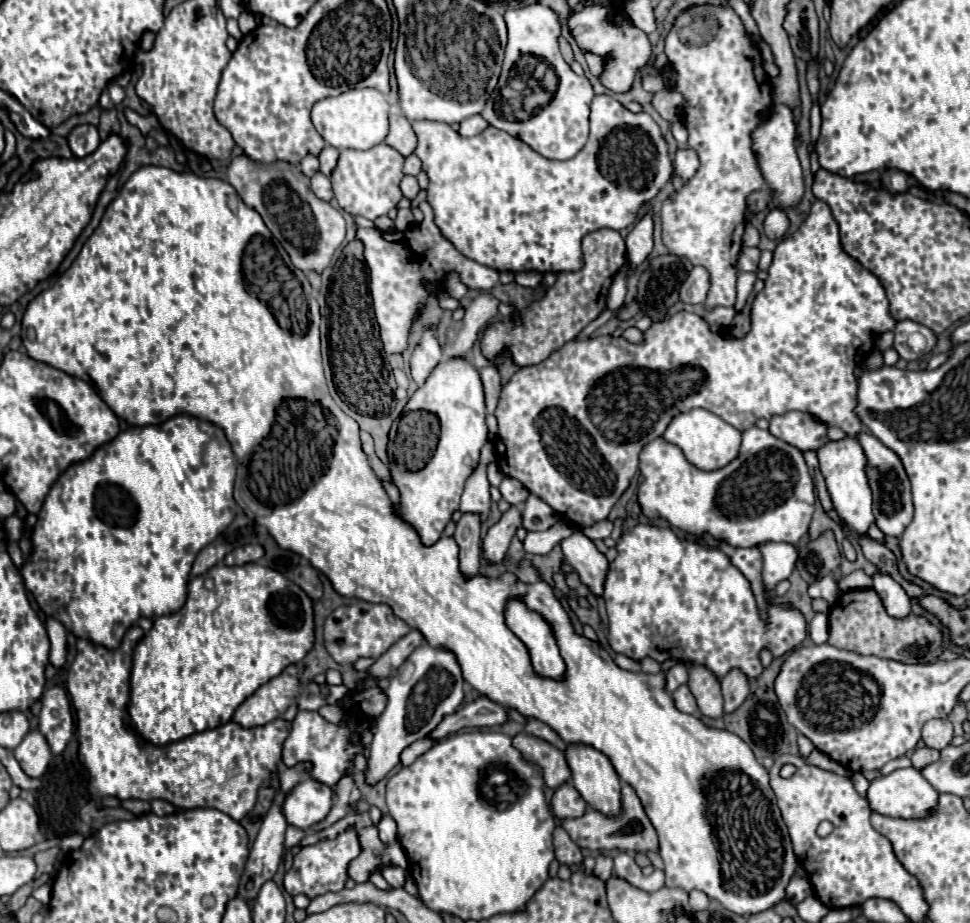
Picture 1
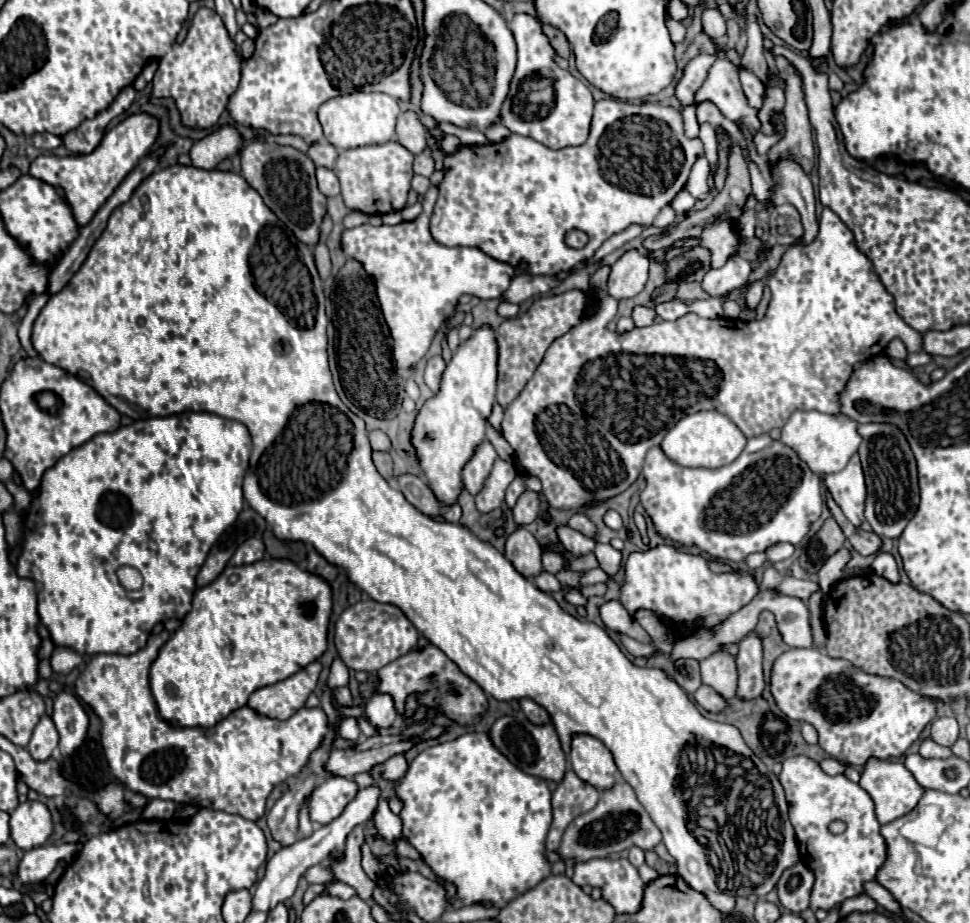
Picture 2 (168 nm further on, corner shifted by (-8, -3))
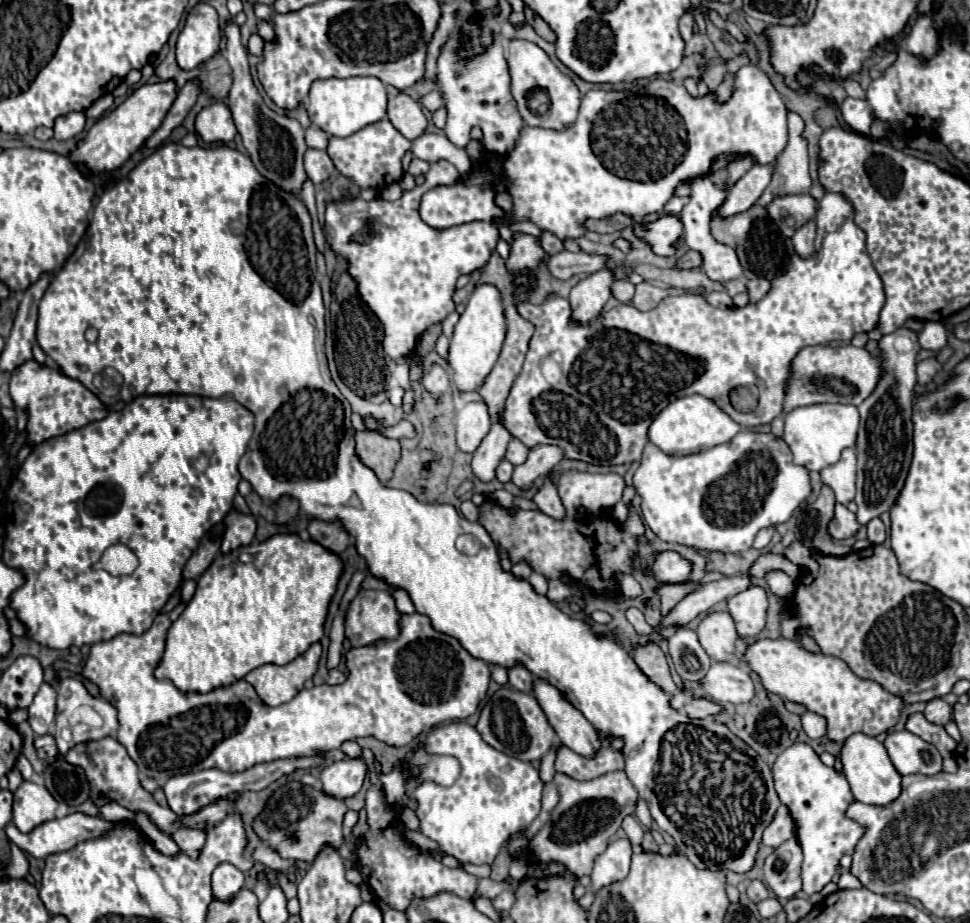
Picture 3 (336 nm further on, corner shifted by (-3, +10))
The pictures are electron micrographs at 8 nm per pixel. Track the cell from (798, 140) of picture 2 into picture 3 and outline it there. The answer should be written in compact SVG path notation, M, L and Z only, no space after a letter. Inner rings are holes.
M787 111L787 123L789 123L789 141L781 151L781 155L777 155L777 159L773 161L771 183L757 201L757 205L761 207L765 207L771 199L779 195L803 193L805 189L811 187L807 139L803 137L805 123L793 111Z

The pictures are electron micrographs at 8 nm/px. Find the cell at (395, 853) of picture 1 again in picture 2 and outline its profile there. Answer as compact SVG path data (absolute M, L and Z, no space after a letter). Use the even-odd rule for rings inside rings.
M356 826L350 832L350 838L346 838L346 848L342 852L342 858L332 858L330 860L330 870L332 870L336 880L354 886L362 900L372 902L374 882L370 882L370 878L366 876L366 872L360 866L360 858L362 858L360 846L362 846L362 842L364 842L364 828Z

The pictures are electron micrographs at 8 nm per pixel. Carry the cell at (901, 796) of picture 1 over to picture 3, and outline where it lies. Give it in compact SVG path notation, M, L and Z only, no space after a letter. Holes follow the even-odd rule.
M855 733L853 737L849 737L849 741L845 741L845 745L843 745L841 761L843 761L843 773L851 785L851 791L857 801L875 805L875 807L885 807L901 795L903 777L897 773L895 765L891 763L885 745L879 743L875 737L869 737L863 733Z

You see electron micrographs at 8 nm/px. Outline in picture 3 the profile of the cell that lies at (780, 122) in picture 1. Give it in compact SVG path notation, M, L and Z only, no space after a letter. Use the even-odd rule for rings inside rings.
M809 221L803 227L799 227L793 235L793 245L797 255L809 257L809 253L813 253L813 241L815 241L815 221Z

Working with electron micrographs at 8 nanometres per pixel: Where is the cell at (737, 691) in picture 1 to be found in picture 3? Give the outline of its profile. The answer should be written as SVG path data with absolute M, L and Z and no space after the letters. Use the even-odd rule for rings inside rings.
M749 587L745 593L727 601L727 611L735 621L739 637L757 637L765 627L767 595L761 587Z

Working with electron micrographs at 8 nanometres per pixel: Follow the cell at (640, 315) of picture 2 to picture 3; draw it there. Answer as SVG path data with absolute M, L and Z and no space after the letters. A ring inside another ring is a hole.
M615 281L611 293L621 301L621 303L629 303L635 295L635 285L631 285L629 281Z

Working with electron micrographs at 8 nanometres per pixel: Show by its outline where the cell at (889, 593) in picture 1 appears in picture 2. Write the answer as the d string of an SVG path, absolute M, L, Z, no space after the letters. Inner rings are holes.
M878 552L874 562L872 562L872 570L880 576L884 576L886 580L890 582L898 582L898 566L896 566L896 560L892 558L890 552Z

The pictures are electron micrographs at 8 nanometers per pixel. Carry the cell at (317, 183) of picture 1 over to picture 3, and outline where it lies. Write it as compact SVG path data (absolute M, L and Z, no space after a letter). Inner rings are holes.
M307 149L307 153L305 153L305 171L307 171L307 177L313 181L313 185L321 185L331 177L331 173L335 171L335 165L333 165L333 161L329 159L329 155L325 151Z

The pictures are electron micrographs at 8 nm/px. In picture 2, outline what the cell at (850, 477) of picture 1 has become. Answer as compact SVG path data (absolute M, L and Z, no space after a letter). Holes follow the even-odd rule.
M854 454L848 466L836 474L828 474L824 478L826 490L832 494L834 502L842 508L844 516L860 526L864 522L864 500L866 500L866 484L860 466L858 454Z

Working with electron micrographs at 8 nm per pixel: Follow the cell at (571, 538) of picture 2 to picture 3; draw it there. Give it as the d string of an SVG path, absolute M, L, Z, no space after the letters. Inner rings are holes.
M547 481L547 483L539 489L539 493L535 495L533 501L537 503L537 507L539 507L541 513L545 513L545 515L549 515L549 517L553 517L553 519L557 519L557 521L565 519L565 507L563 507L563 503L561 503L561 497L559 497L559 493L557 493L557 487L555 487L551 481Z

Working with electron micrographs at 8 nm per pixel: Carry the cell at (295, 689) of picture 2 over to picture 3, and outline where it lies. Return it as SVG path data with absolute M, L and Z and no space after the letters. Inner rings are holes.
M313 643L303 655L293 659L287 665L263 665L245 675L245 681L251 683L261 697L271 707L291 701L305 685L307 679L317 671L321 659L321 643Z

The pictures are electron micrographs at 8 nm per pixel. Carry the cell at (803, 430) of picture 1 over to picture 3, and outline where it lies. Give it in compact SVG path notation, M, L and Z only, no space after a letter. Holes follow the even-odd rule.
M815 403L807 407L797 407L785 413L785 429L783 439L791 447L795 463L803 465L811 471L821 471L839 461L841 451L845 447L855 447L859 427L859 413L853 405L831 405L831 403Z

